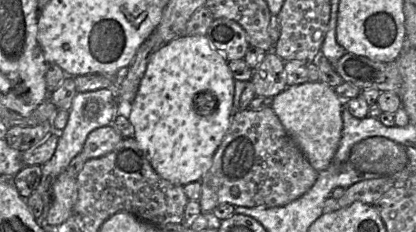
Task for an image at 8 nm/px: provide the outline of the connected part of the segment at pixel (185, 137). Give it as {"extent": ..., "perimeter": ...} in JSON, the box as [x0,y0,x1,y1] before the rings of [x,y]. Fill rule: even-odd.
{"extent":[127,35,234,187],"perimeter":[[[183,35],[163,45],[153,54],[137,94],[127,110],[127,118],[134,127],[133,138],[153,169],[163,179],[182,187],[201,181],[229,130],[234,114],[234,83],[228,61],[212,47],[206,35]],[[205,93],[214,96],[215,109],[202,104],[202,101],[209,103],[207,100],[211,100],[202,96]]]}

